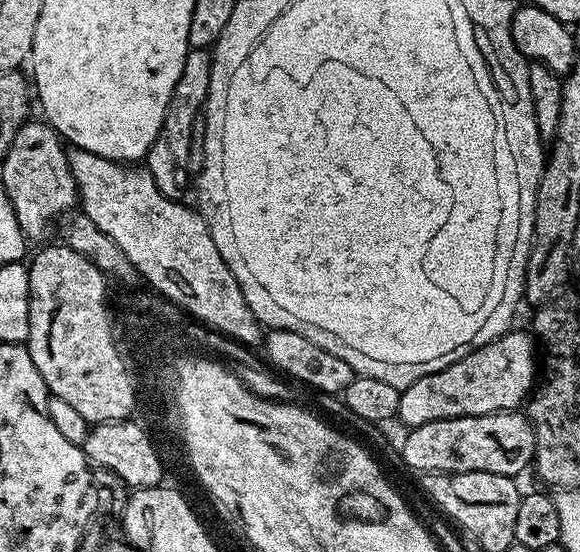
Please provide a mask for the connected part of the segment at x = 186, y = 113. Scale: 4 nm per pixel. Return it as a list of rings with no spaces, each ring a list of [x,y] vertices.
[[[190,49],[187,59],[183,63],[183,71],[179,75],[179,83],[175,83],[175,91],[171,91],[171,99],[169,106],[165,112],[165,118],[161,124],[159,135],[155,139],[155,143],[151,143],[151,147],[146,151],[143,158],[143,165],[147,172],[151,175],[151,179],[155,179],[155,187],[159,187],[159,191],[163,195],[167,195],[172,201],[181,201],[184,193],[191,189],[191,177],[189,181],[189,164],[193,161],[193,132],[197,129],[197,111],[204,110],[205,100],[209,94],[211,87],[211,63],[213,62],[213,54],[209,49]]]

